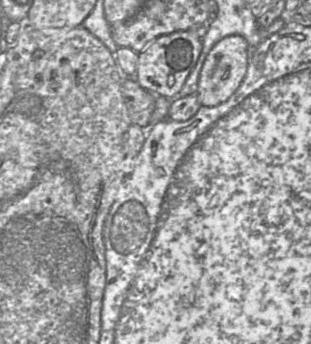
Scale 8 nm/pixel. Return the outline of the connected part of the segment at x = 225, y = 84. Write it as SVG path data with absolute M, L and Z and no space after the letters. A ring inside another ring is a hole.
M230 35L212 47L199 75L196 95L201 106L217 106L228 100L238 89L247 72L248 46L248 42L243 36Z

